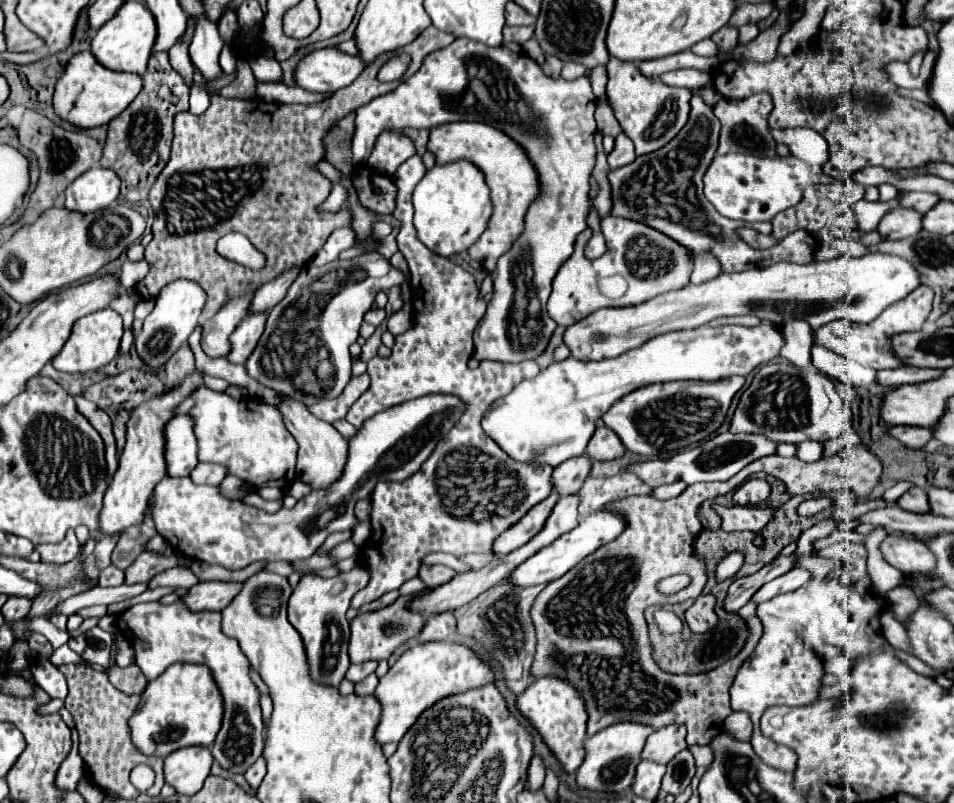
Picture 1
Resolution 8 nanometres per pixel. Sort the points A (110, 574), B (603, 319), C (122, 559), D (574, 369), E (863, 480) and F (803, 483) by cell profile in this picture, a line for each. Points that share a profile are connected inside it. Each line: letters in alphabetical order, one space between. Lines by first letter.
A
B
C
D
E F

